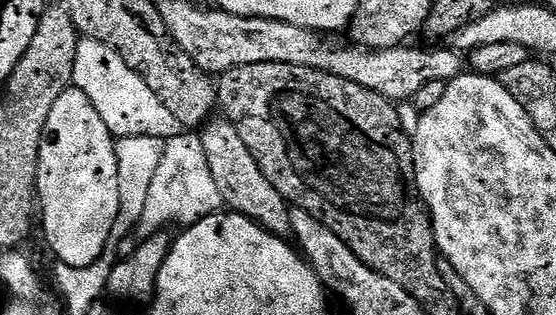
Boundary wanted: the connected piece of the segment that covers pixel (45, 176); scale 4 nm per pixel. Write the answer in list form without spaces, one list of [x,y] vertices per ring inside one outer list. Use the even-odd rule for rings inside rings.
[[[73,87],[66,89],[52,103],[39,147],[37,200],[40,202],[40,221],[46,227],[46,241],[50,249],[68,269],[83,269],[104,251],[110,238],[116,215],[120,211],[120,179],[116,167],[116,138],[108,131],[100,111],[92,105],[84,91]]]

